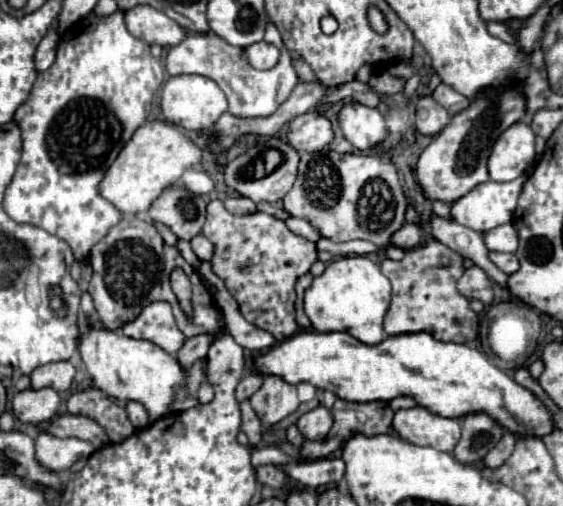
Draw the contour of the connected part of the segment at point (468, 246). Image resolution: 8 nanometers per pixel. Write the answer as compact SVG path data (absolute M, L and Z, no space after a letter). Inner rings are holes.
M438 214L430 216L430 228L432 228L432 236L436 240L440 240L442 244L446 244L450 250L462 254L464 258L472 260L476 266L480 266L492 280L496 280L498 284L506 286L506 274L500 272L488 258L488 248L482 240L482 234L474 232L472 228L466 228L450 218L440 218Z

